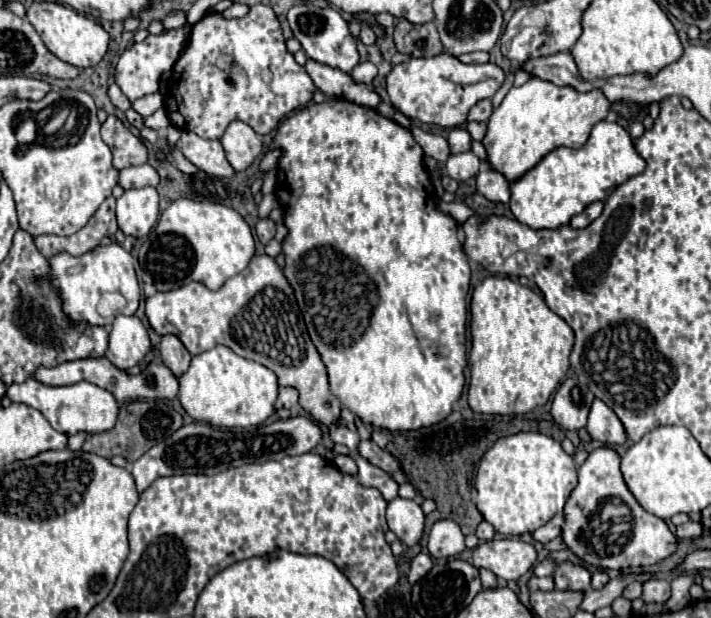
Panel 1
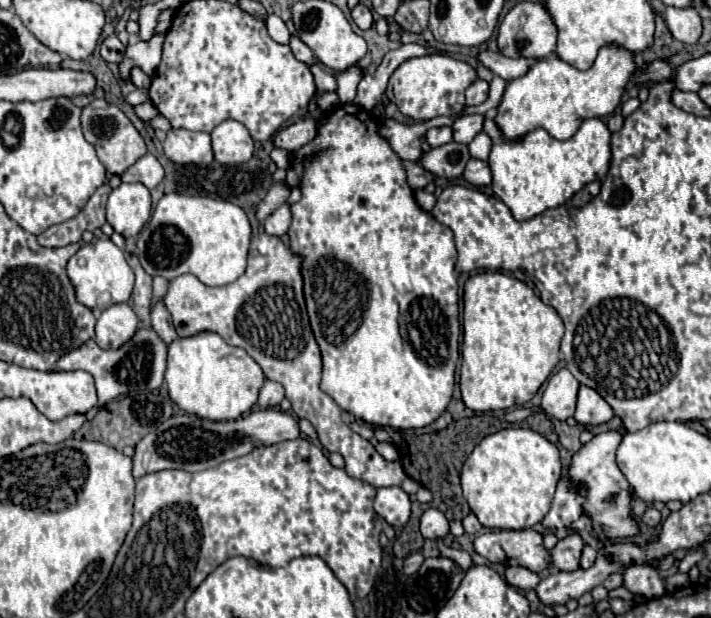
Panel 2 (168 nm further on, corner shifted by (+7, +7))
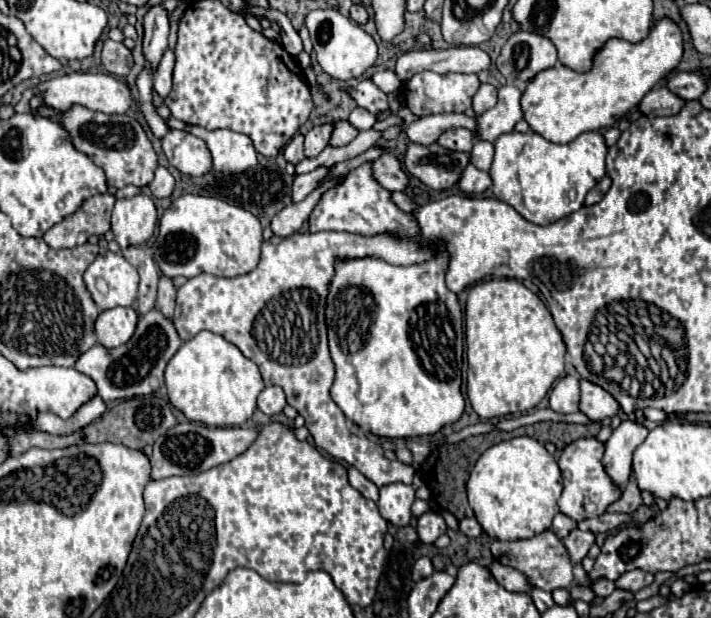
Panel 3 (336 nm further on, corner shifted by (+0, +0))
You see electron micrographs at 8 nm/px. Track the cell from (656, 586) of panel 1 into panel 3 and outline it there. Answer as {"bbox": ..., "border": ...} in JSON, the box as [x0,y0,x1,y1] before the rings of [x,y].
{"bbox":[615,569,653,591],"border":[[[635,569],[635,571],[629,571],[629,573],[623,573],[617,581],[615,581],[615,587],[619,589],[627,589],[627,591],[639,591],[647,585],[653,583],[653,575],[651,573],[645,573],[641,569]]]}

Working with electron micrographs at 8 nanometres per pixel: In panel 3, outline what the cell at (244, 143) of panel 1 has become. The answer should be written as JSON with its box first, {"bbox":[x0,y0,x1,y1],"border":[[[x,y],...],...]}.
{"bbox":[187,127,257,173],"border":[[[187,127],[187,131],[201,137],[213,159],[213,169],[219,173],[243,173],[257,163],[257,151],[251,139],[231,129],[207,131],[203,127]]]}

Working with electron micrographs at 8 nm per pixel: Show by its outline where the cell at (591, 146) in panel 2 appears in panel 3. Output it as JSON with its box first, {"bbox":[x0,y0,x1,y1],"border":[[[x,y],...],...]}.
{"bbox":[489,131,607,225],"border":[[[511,131],[507,135],[499,135],[493,145],[495,159],[489,171],[493,195],[513,205],[527,221],[537,225],[551,225],[579,211],[587,191],[605,175],[607,145],[599,131],[581,133],[565,145],[551,143],[533,131]]]}

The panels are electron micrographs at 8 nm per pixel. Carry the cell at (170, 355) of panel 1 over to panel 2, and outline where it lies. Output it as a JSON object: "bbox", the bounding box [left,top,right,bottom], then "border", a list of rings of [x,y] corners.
{"bbox":[152,302,178,344],"border":[[[162,302],[156,304],[156,308],[152,310],[152,330],[160,336],[160,340],[164,340],[164,344],[172,344],[172,340],[178,338],[176,330],[172,328],[172,320],[168,316],[168,310],[164,308]]]}

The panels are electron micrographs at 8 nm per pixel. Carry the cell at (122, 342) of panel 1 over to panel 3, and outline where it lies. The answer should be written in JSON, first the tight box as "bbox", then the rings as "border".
{"bbox":[95,307,137,349],"border":[[[113,307],[99,313],[95,321],[95,333],[103,347],[113,349],[131,339],[135,325],[137,313],[131,307]]]}

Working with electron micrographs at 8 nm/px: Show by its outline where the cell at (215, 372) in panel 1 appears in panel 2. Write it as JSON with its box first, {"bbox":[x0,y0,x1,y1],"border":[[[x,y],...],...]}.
{"bbox":[164,332,266,420],"border":[[[212,332],[178,338],[168,348],[168,366],[164,374],[168,394],[180,410],[208,420],[234,420],[256,404],[266,378],[262,368],[242,348],[230,346]]]}

